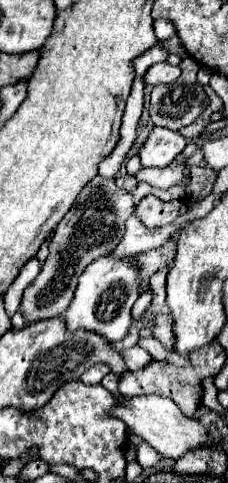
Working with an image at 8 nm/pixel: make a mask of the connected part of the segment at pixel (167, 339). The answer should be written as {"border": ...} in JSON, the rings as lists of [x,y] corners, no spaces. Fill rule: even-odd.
{"border":[[[162,313],[156,317],[156,327],[154,327],[154,337],[158,337],[166,347],[174,347],[174,337],[172,337],[172,317],[168,313]]]}

